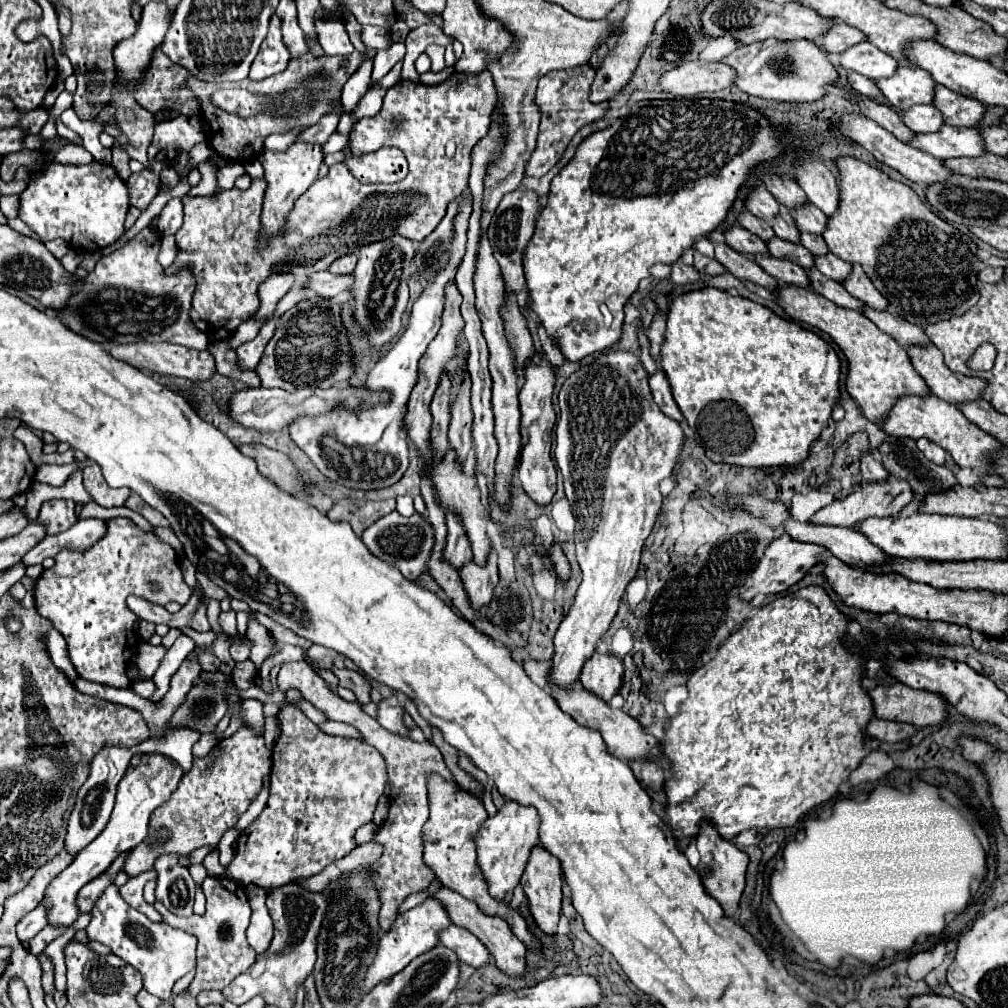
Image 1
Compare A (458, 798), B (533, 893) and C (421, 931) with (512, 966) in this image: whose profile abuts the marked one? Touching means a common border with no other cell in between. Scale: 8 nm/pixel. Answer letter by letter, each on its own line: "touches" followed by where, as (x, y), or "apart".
A: touches (488, 914)
B: apart
C: touches (443, 907)

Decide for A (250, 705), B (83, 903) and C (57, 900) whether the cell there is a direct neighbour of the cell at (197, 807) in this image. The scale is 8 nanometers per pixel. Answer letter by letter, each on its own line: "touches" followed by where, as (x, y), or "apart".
A: touches (255, 732)
B: touches (124, 861)
C: touches (162, 804)

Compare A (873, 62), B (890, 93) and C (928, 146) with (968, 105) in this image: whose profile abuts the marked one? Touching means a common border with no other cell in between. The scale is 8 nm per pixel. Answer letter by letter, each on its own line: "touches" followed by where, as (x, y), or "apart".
A: apart
B: touches (933, 93)
C: touches (958, 127)

